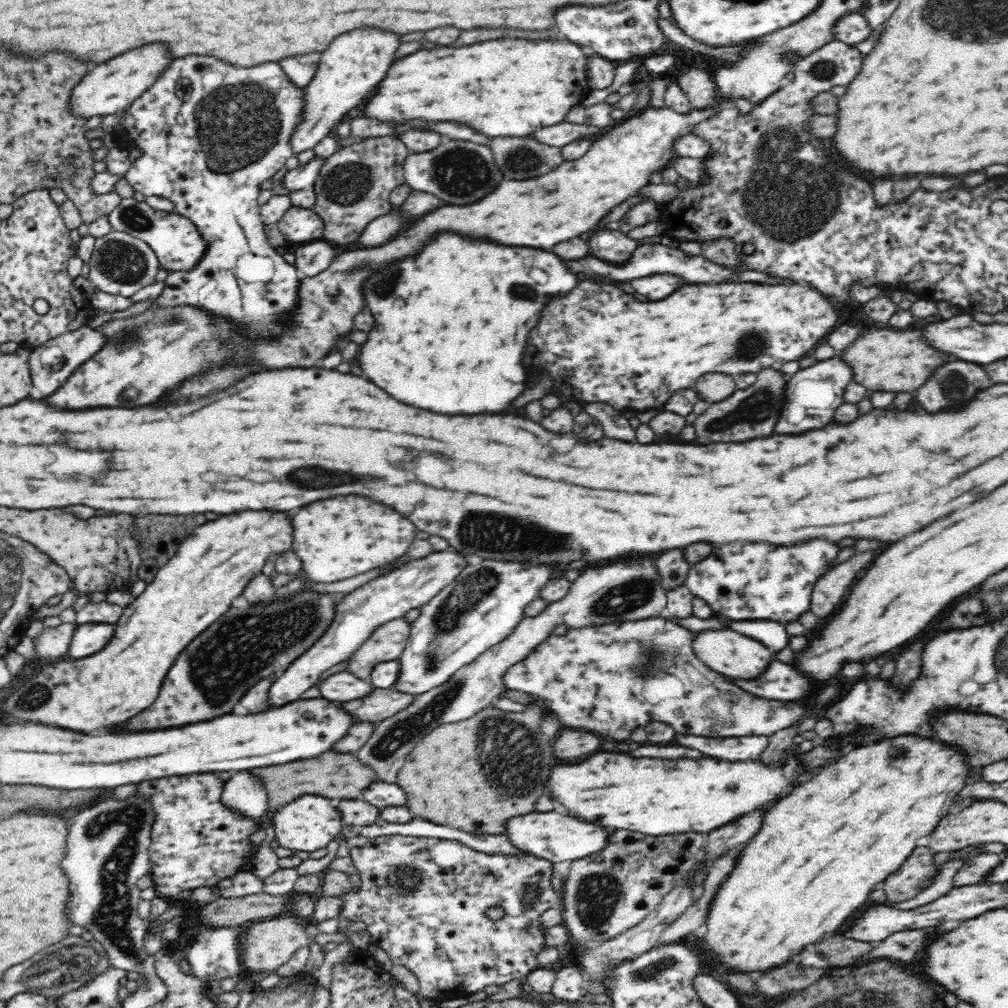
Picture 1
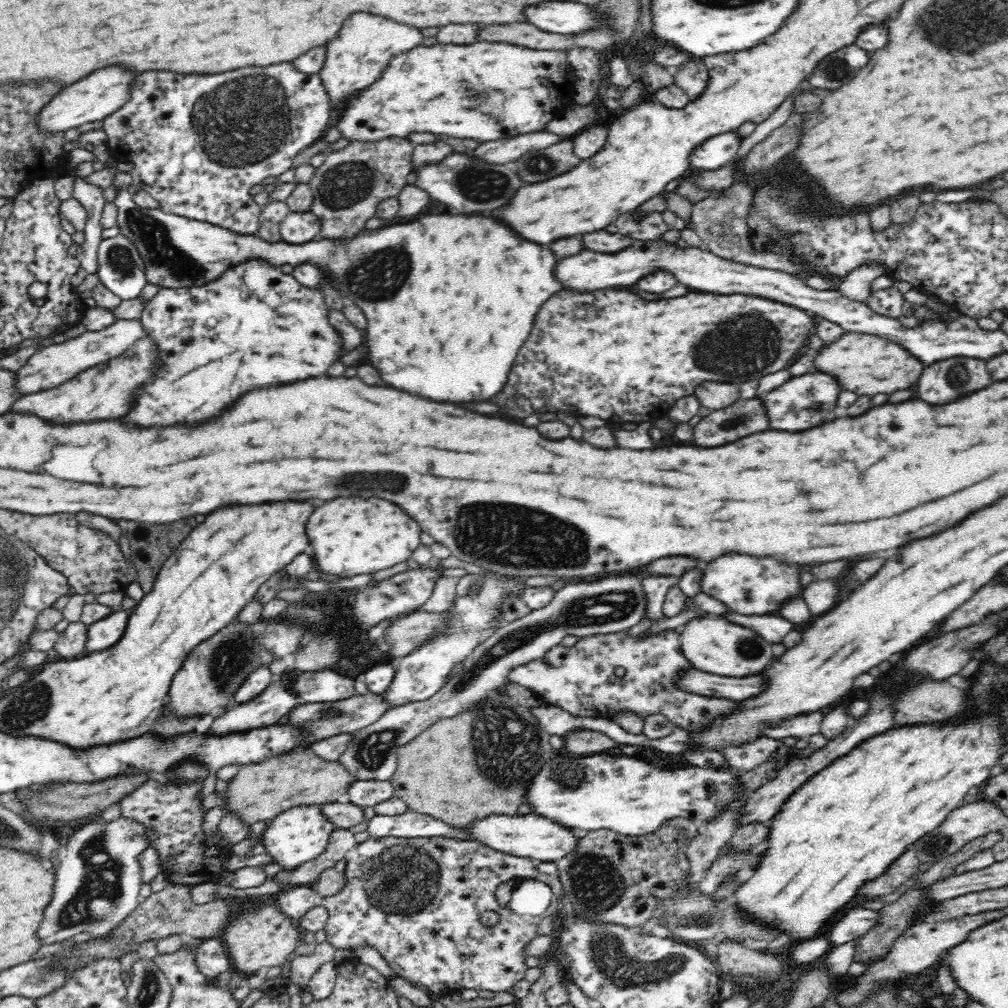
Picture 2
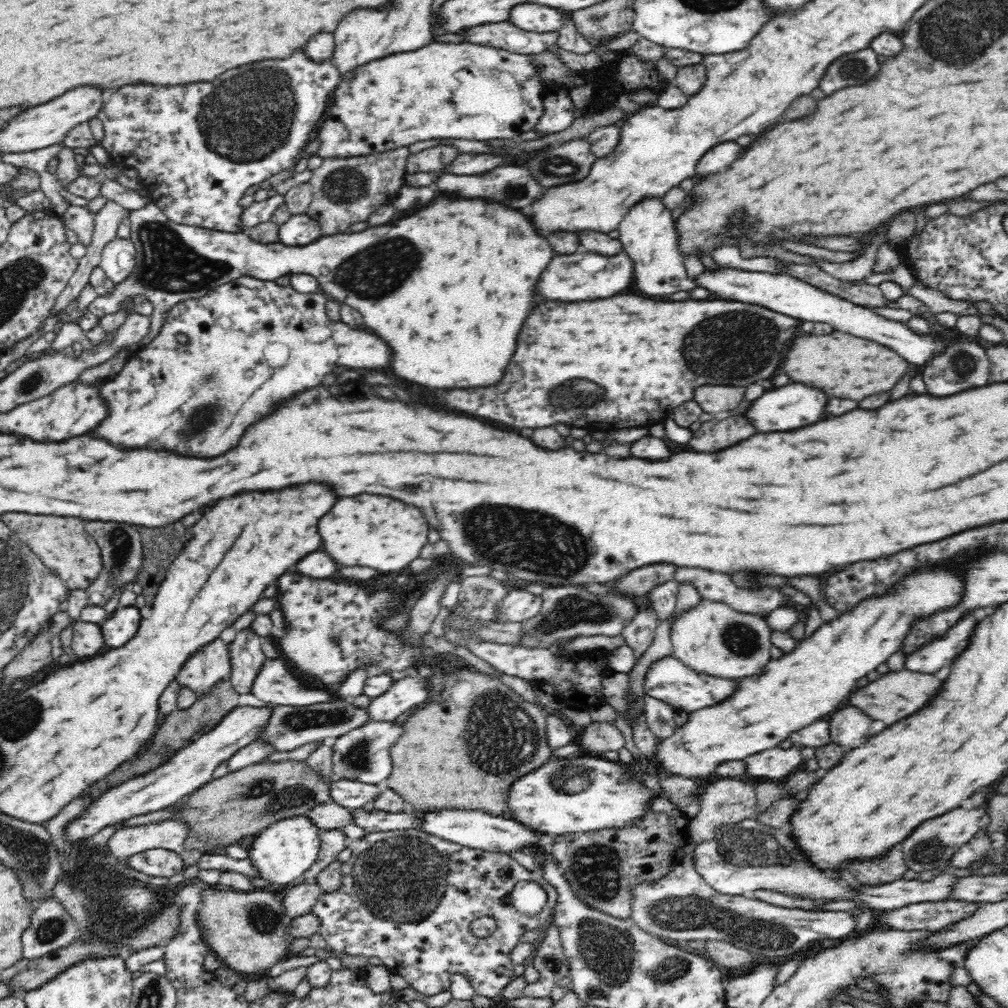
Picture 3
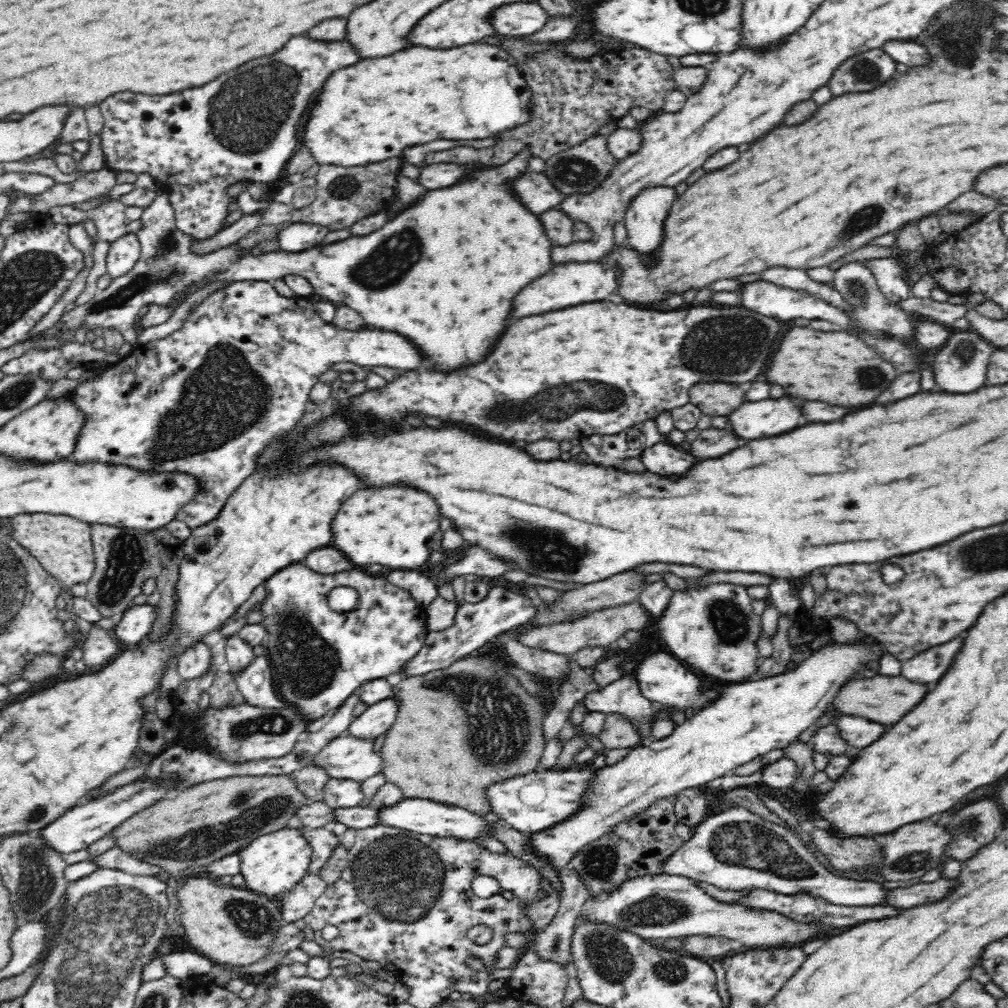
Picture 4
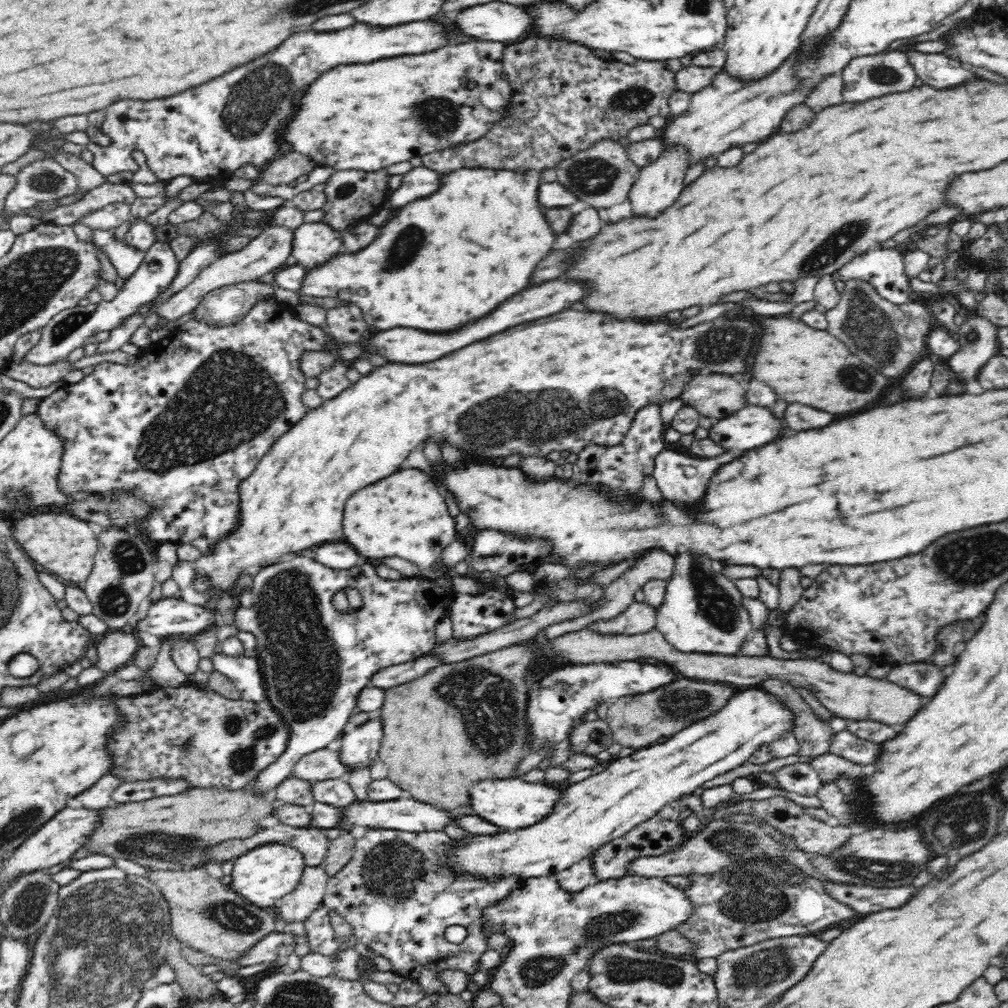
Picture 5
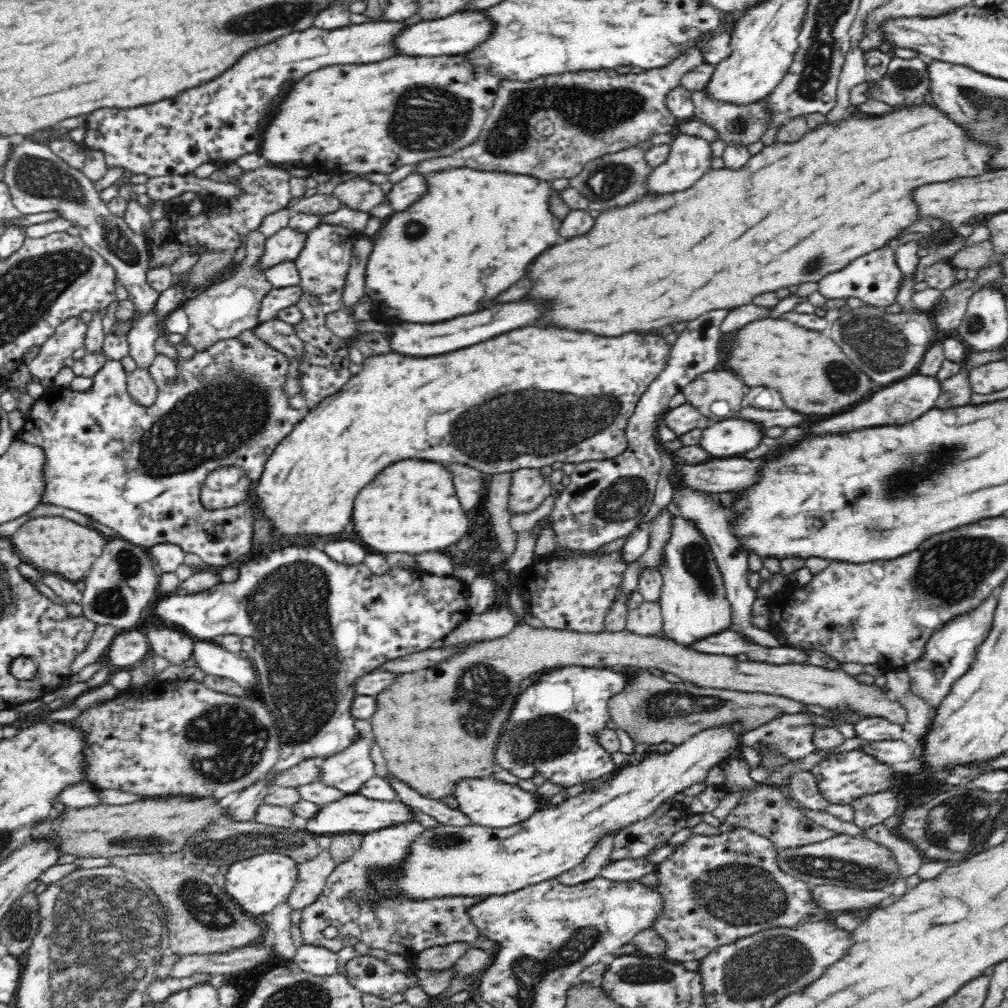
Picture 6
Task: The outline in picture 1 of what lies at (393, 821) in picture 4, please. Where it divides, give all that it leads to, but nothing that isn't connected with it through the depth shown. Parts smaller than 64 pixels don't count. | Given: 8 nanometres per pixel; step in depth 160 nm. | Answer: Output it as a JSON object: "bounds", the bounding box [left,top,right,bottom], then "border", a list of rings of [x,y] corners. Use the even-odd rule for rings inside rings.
{"bounds":[504,811,609,862],"border":[[[556,811],[532,812],[526,816],[518,816],[504,822],[504,835],[512,841],[512,845],[524,854],[544,858],[550,862],[564,862],[590,856],[602,850],[608,842],[609,830],[606,828],[578,819],[573,816],[561,815]]]}

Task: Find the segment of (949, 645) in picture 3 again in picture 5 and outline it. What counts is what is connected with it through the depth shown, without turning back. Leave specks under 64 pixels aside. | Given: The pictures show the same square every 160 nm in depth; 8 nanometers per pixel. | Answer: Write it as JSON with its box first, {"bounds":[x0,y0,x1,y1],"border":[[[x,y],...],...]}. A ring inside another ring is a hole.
{"bounds":[884,663,942,696],"border":[[[906,663],[893,666],[884,680],[902,685],[904,688],[920,696],[934,696],[940,688],[942,672],[940,668],[932,664]]]}

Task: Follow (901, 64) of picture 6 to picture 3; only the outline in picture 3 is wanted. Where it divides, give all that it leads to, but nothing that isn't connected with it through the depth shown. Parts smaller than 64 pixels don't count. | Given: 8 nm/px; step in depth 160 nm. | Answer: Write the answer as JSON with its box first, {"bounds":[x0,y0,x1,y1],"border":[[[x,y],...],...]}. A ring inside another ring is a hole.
{"bounds":[819,47,883,95],"border":[[[871,47],[848,54],[828,67],[819,87],[827,95],[837,90],[866,84],[872,76],[878,74],[883,59]]]}

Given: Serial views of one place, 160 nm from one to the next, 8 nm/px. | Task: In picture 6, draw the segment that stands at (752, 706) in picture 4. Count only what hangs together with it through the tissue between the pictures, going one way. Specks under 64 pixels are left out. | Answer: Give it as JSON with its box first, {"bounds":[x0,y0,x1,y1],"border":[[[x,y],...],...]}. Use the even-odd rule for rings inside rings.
{"bounds":[366,726,742,901],"border":[[[731,726],[700,731],[680,746],[674,747],[668,754],[647,753],[638,765],[629,763],[619,767],[611,774],[611,779],[595,793],[583,792],[576,797],[567,798],[555,808],[543,806],[530,818],[505,829],[490,829],[474,824],[458,826],[439,823],[430,828],[424,827],[424,832],[413,838],[412,844],[408,846],[408,854],[402,858],[398,866],[384,866],[384,868],[370,866],[366,870],[366,876],[379,900],[404,898],[410,901],[428,901],[436,898],[484,900],[492,896],[512,894],[525,887],[558,878],[578,866],[604,834],[612,830],[619,831],[622,826],[648,818],[660,804],[674,794],[681,793],[684,788],[696,782],[702,782],[712,766],[719,766],[728,756],[739,754],[741,737],[742,734],[734,733]]]}

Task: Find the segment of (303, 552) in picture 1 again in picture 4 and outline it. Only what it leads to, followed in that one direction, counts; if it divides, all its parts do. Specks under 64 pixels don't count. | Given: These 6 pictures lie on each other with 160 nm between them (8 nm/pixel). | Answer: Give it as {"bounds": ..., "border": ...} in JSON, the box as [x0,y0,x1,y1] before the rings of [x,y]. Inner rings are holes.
{"bounds":[332,486,440,571],"border":[[[384,486],[358,490],[336,514],[332,522],[334,546],[342,550],[354,564],[384,564],[394,570],[418,571],[430,554],[440,548],[440,512],[430,494],[406,488]]]}

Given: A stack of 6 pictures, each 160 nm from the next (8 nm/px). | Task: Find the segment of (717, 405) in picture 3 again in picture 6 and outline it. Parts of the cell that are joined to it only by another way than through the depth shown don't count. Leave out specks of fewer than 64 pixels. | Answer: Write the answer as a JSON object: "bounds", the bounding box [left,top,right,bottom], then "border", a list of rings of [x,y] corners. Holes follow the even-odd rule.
{"bounds":[684,371,744,419],"border":[[[708,371],[700,373],[684,388],[687,402],[694,406],[704,417],[715,419],[710,408],[718,400],[730,404],[729,416],[736,416],[742,410],[744,384],[730,372]]]}

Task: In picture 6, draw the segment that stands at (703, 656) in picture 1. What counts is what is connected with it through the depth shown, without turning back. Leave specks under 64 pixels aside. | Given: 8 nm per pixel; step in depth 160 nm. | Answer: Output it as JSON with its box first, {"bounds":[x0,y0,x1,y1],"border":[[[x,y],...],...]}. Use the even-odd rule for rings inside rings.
{"bounds":[658,516,732,645],"border":[[[674,516],[670,520],[670,533],[658,566],[663,580],[658,601],[663,632],[680,645],[688,645],[710,634],[728,630],[732,622],[732,608],[713,552],[695,522],[683,516]]]}

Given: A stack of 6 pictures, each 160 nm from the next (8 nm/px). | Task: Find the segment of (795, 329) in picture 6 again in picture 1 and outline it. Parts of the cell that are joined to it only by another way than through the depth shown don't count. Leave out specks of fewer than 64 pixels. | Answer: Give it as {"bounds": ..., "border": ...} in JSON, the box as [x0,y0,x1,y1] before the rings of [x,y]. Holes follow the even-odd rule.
{"bounds":[842,330,948,392],"border":[[[868,330],[842,352],[842,360],[854,370],[854,382],[866,386],[868,390],[914,392],[938,366],[948,362],[948,356],[926,346],[918,330]]]}

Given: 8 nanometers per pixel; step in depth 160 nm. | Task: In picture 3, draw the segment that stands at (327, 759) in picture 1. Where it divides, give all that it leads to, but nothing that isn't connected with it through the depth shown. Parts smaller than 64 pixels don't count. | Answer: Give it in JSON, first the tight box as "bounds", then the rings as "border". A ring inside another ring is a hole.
{"bounds":[166,761,330,855],"border":[[[306,761],[254,763],[212,779],[183,800],[178,800],[176,804],[170,806],[173,813],[166,820],[180,821],[186,825],[188,834],[182,844],[186,851],[198,851],[200,855],[218,854],[216,853],[218,849],[224,850],[245,836],[256,836],[279,820],[297,816],[306,817],[311,808],[330,802],[330,784],[330,781],[324,781],[316,771],[312,771]]]}

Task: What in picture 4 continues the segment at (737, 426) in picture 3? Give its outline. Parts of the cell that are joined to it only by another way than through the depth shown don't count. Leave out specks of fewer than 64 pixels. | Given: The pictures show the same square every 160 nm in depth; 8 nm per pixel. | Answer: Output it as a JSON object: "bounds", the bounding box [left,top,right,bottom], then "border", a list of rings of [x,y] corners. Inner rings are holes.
{"bounds":[690,430,738,458],"border":[[[702,430],[698,438],[690,444],[692,454],[698,458],[718,458],[722,454],[728,454],[738,446],[738,438],[728,430]]]}

